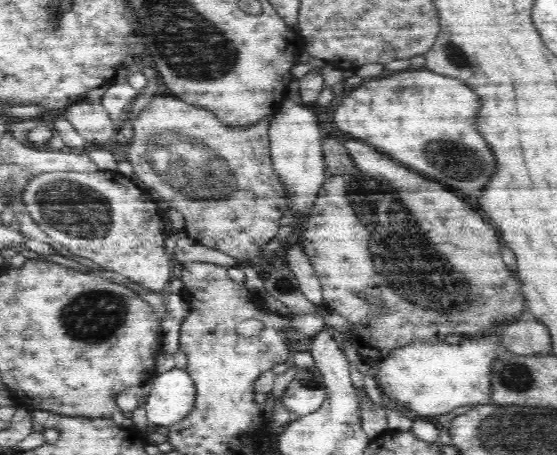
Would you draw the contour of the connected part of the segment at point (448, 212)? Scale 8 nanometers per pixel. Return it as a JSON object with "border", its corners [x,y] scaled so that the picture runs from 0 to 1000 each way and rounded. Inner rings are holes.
{"border":[[[623,308],[618,314],[618,323],[628,343],[630,356],[634,356],[636,376],[632,380],[619,380],[627,382],[627,387],[616,387],[616,380],[605,382],[605,387],[598,387],[598,391],[591,391],[583,404],[578,404],[576,418],[573,418],[573,435],[569,435],[569,444],[560,453],[560,459],[555,464],[555,475],[551,475],[551,484],[548,488],[546,499],[542,501],[542,510],[539,514],[539,532],[542,534],[542,549],[546,556],[555,565],[557,582],[560,591],[566,596],[569,611],[575,615],[578,624],[578,664],[580,675],[585,675],[585,686],[605,686],[612,697],[619,699],[619,703],[627,705],[627,710],[634,710],[637,721],[630,721],[630,725],[618,730],[619,745],[627,749],[634,760],[643,767],[645,782],[652,789],[652,796],[659,802],[662,793],[679,793],[688,791],[706,765],[716,765],[724,758],[734,758],[741,752],[777,752],[777,756],[785,756],[785,752],[795,752],[806,734],[831,734],[831,738],[864,738],[864,734],[871,734],[874,725],[889,725],[892,730],[892,721],[899,721],[899,712],[914,712],[914,703],[932,703],[935,695],[939,695],[939,686],[943,686],[943,655],[935,651],[935,624],[932,624],[932,615],[928,615],[928,602],[921,602],[914,589],[910,589],[910,580],[903,576],[903,563],[896,558],[899,554],[899,536],[896,536],[896,527],[892,527],[892,510],[885,510],[885,497],[882,492],[874,492],[856,466],[849,466],[849,457],[838,448],[838,444],[831,444],[828,435],[820,435],[817,426],[810,426],[806,418],[799,418],[795,409],[788,409],[785,400],[774,400],[774,396],[767,396],[767,391],[759,391],[759,387],[752,387],[752,382],[745,382],[745,378],[738,378],[738,374],[731,374],[731,369],[724,369],[724,365],[716,365],[716,360],[709,360],[706,352],[698,352],[698,347],[691,347],[691,343],[684,343],[680,334],[673,334],[666,321],[659,321],[659,316],[652,316],[648,308]],[[648,646],[659,646],[659,651],[668,651],[670,655],[684,655],[684,659],[702,659],[698,664],[698,673],[702,677],[695,677],[697,686],[689,690],[702,690],[702,695],[655,695],[655,690],[666,690],[666,681],[659,677],[652,677],[657,664],[652,655],[645,655]]]}

